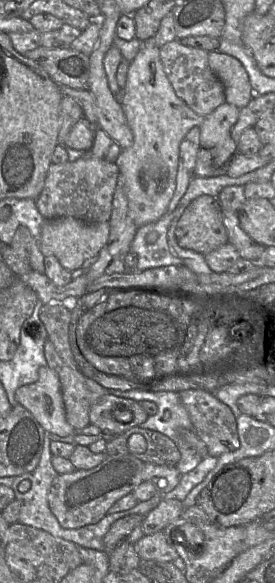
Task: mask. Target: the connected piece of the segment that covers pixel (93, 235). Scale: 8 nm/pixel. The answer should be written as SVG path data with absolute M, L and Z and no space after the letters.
M73 217L44 219L38 244L44 256L54 256L64 269L74 272L83 267L85 271L106 244L109 230L109 221L89 224Z

